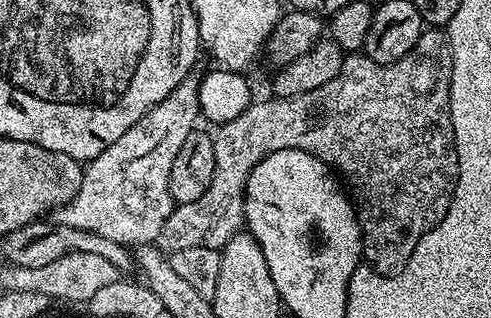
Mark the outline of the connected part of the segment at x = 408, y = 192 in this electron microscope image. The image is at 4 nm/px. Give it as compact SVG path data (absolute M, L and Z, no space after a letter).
M427 28L410 52L393 64L382 66L362 53L351 52L344 57L341 72L333 76L329 84L321 84L321 88L313 88L313 92L296 98L272 97L271 102L255 102L245 107L236 118L214 131L213 180L209 180L209 188L205 188L201 200L176 205L169 220L165 220L165 228L161 228L158 245L167 252L181 248L222 251L223 246L244 229L243 197L253 168L273 152L304 150L330 166L345 183L359 216L366 265L385 275L402 270L409 256L413 256L413 248L417 248L421 236L445 216L459 179L451 119L452 68L451 41L442 29Z

